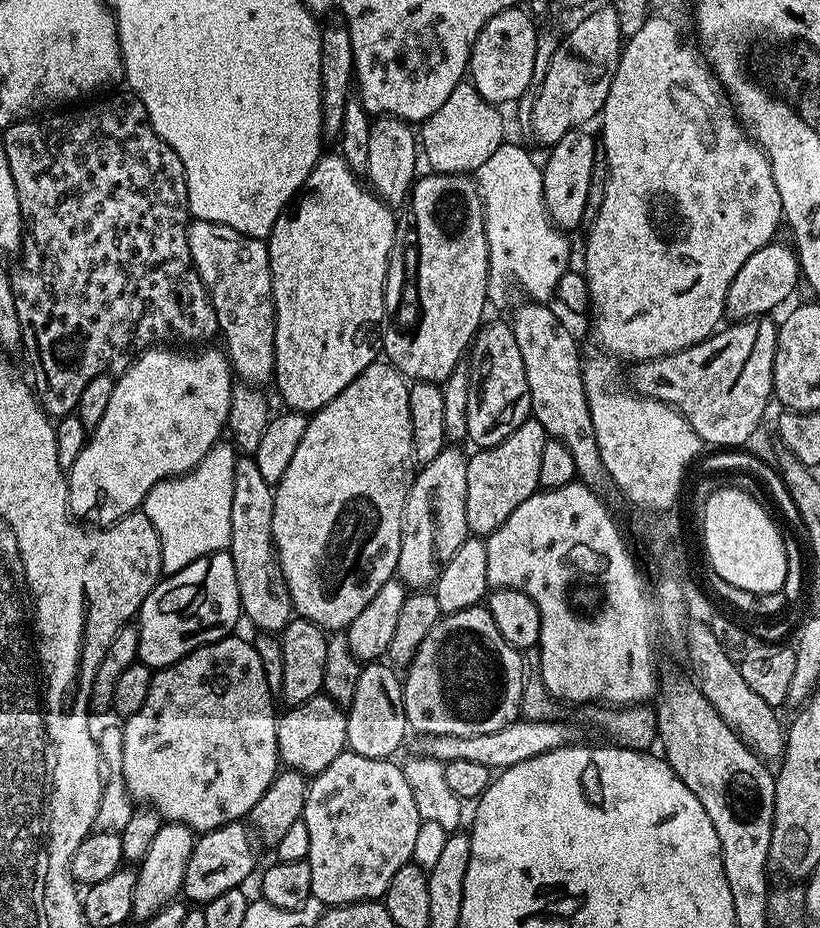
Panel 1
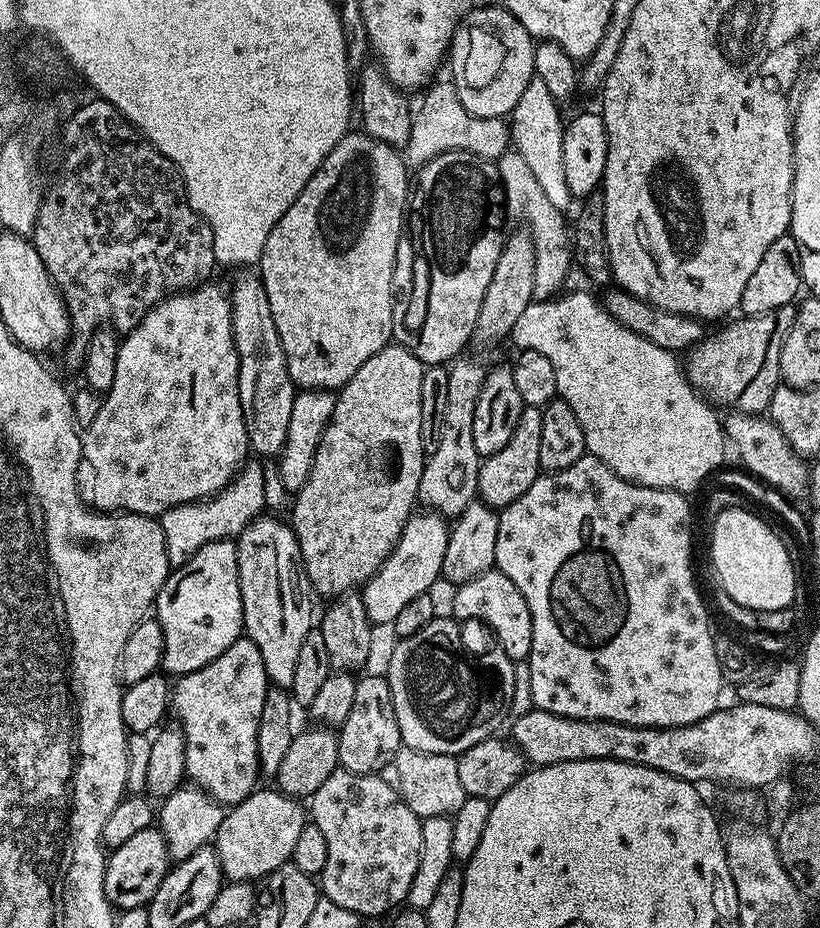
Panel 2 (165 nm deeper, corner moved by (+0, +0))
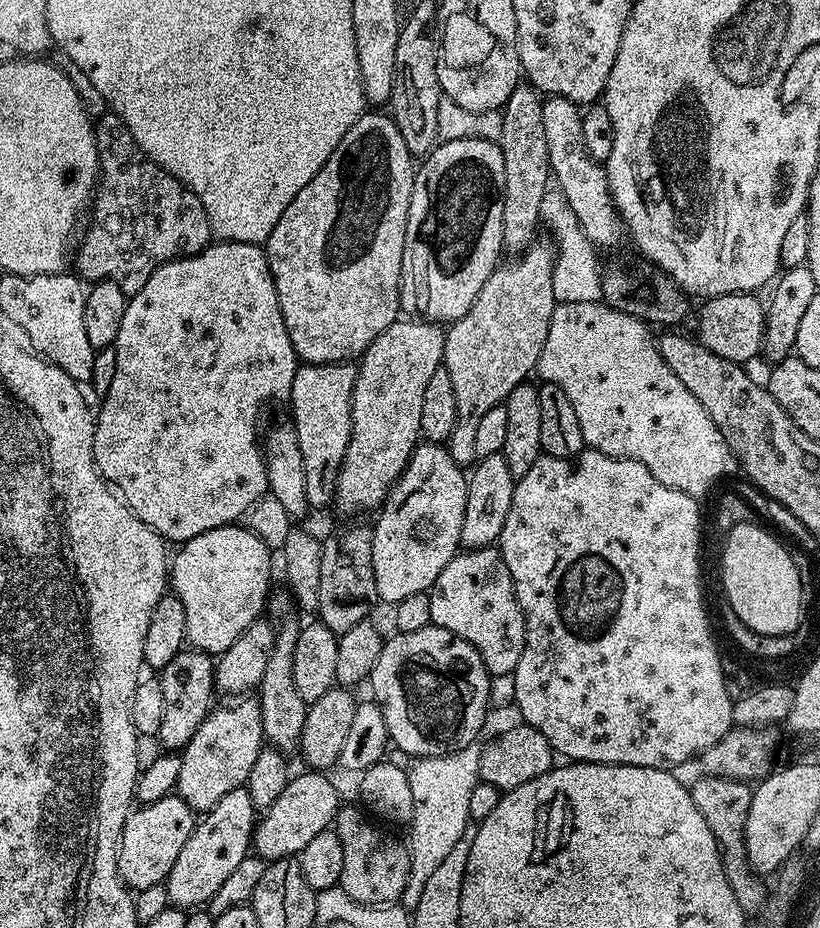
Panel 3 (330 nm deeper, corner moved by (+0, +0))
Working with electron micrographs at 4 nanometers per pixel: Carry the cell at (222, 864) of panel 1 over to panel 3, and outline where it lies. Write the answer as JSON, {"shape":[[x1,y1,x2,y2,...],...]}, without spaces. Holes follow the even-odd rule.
{"shape":[[304,770,301,776,293,775,289,779,278,802,274,802,274,806,265,810,256,821,256,830,252,833,255,855,264,857,268,862,296,858,317,834,329,831,342,801,339,790,328,776,323,771]]}

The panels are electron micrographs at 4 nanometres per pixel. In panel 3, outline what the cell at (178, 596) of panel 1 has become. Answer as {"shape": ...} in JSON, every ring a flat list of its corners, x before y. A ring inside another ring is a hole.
{"shape":[[239,523,206,530,177,548,170,560,170,588,186,610,186,641,195,651,219,657,250,622,261,619,273,587,273,549]]}

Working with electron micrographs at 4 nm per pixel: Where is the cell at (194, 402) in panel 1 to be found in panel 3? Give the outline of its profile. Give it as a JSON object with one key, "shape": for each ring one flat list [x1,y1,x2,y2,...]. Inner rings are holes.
{"shape":[[213,242,193,256,181,256,166,262,150,274,150,282,142,286,132,295,126,306,126,314,122,314,122,322,118,326,118,338,115,345,118,358,118,370,114,370,114,382,110,382,110,390,103,393,100,412,95,413,96,429,94,430,94,462,101,476,122,497,128,509,139,520,146,522,153,530,164,537,165,541,183,542,198,534,206,534,206,530,221,528,227,524,235,524,249,512,268,492,266,462,262,436,256,433,256,419,260,416,260,407,267,400,287,401,292,395,292,383,298,367,298,357,290,342,290,334,286,330,286,322,282,318,282,310,278,302,276,287,272,281,272,271,268,265,268,253,259,244,246,242]]}

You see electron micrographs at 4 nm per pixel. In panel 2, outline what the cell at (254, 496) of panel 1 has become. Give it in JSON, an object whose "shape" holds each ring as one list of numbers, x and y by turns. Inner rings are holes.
{"shape":[[261,514,255,520,251,520,246,526,246,530,242,530,240,536,235,537,236,553,238,554,238,586,242,590,242,614,244,615,244,631,243,635,247,639,254,642,254,646,258,646,258,654,262,654,262,666,266,666,266,674,268,675,269,685,285,690,291,689,294,682,294,666,298,663,298,653,302,646,302,641,306,639,306,634,310,634,314,630,314,620,312,624,312,600,314,601,314,593,312,584,308,580,308,572,304,569,304,559,300,553,298,546,298,538,295,532,287,523,284,524,272,514]]}

